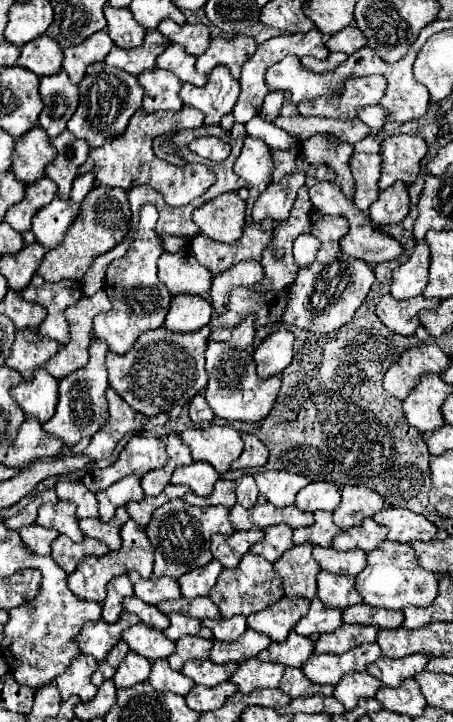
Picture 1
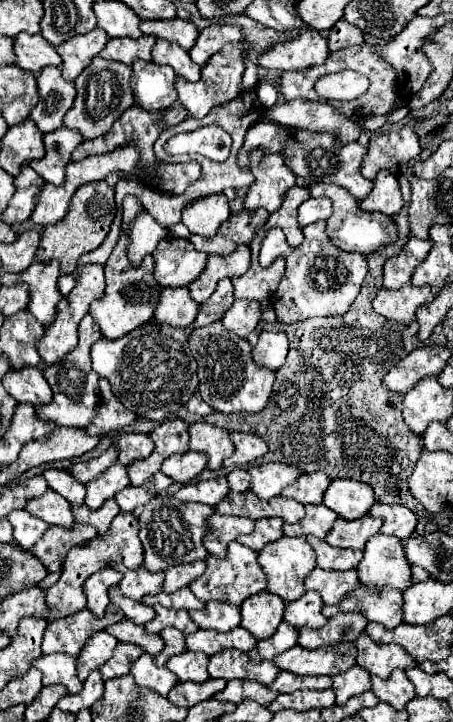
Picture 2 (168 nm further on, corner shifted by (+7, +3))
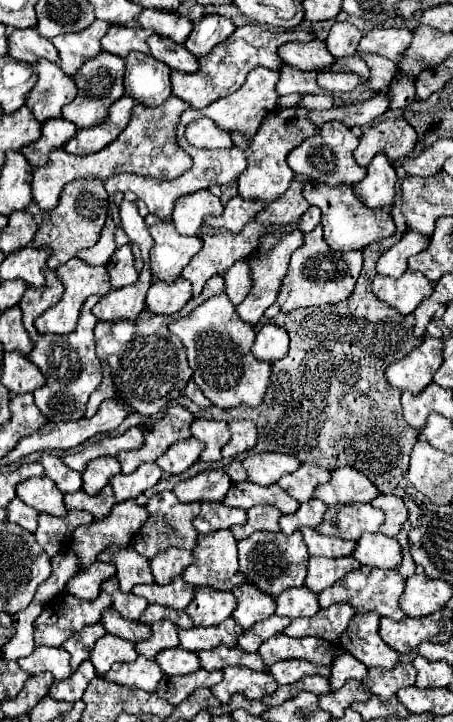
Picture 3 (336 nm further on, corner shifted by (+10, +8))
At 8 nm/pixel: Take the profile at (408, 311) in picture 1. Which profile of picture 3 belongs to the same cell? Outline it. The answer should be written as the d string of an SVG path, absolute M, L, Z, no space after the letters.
M406 270L396 280L376 276L372 282L372 290L374 290L376 298L386 302L388 306L392 306L394 310L398 310L404 316L412 314L416 310L416 306L424 298L428 298L432 288L434 288L432 282L424 274L412 272L412 270Z

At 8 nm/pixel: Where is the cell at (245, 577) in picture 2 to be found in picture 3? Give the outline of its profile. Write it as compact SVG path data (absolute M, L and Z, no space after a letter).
M220 530L212 536L200 536L198 538L198 546L192 550L194 554L194 562L190 564L190 568L186 568L182 572L182 578L192 584L194 588L200 586L212 586L216 590L232 590L236 586L246 584L246 576L240 572L238 568L238 546L236 546L236 538L230 530Z

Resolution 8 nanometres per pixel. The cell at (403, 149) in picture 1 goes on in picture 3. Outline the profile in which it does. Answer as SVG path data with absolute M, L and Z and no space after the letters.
M404 118L384 120L360 136L360 144L354 150L354 160L366 168L376 154L384 152L390 162L396 162L408 156L414 150L414 144L416 130Z

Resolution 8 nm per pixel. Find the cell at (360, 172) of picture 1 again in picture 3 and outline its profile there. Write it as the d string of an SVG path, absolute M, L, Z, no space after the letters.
M326 122L318 128L314 136L308 136L300 146L296 146L288 154L288 166L298 174L304 174L318 182L326 182L330 186L342 186L342 184L356 186L366 172L356 164L352 156L356 146L358 146L358 138L350 132L350 128L346 128L340 122Z

